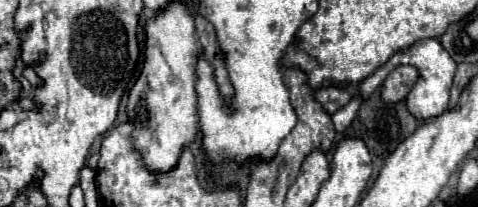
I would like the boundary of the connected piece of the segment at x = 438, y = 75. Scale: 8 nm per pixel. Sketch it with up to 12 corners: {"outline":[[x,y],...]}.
{"outline":[[422,39],[392,63],[418,69],[418,119],[446,111],[456,61],[438,39]]}

